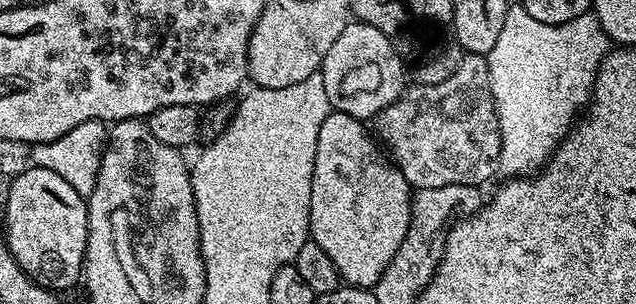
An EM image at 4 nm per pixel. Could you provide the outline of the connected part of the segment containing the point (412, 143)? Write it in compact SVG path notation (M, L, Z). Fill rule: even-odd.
M462 56L455 75L443 83L410 84L395 103L377 114L375 124L380 144L414 190L448 185L481 187L498 172L501 136L484 56Z

